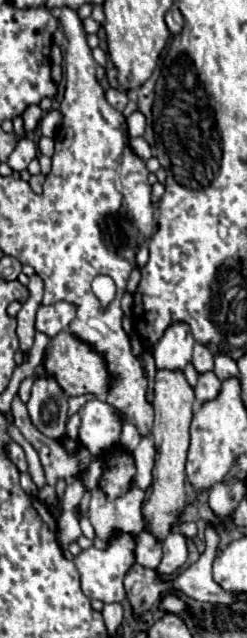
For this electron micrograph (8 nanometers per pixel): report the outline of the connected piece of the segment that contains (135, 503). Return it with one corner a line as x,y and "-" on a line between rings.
131,486
125,496
115,500
107,500
99,488
91,490
89,520
97,538
107,542
113,530
123,530
137,536
145,528
145,516
141,516
143,500
145,492
137,486

